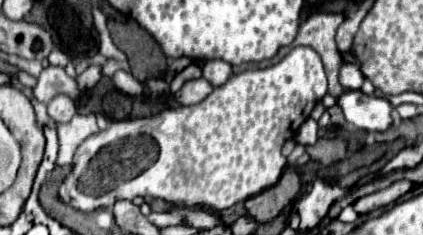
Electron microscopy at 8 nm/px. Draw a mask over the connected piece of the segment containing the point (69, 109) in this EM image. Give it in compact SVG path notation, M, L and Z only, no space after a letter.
M56 96L52 102L48 102L48 114L54 122L70 122L76 114L76 106L68 96Z

